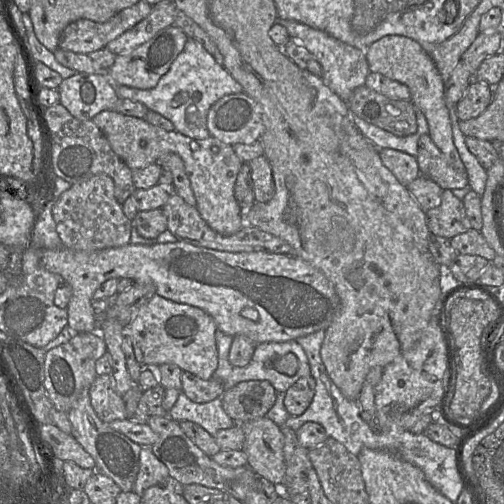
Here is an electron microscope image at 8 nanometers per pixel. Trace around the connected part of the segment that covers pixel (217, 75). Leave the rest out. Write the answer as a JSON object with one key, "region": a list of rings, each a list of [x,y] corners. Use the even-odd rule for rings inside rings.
{"region":[[[188,38],[183,51],[176,57],[170,69],[152,89],[137,89],[115,85],[118,98],[141,102],[149,110],[161,114],[172,122],[175,130],[193,139],[210,136],[207,128],[207,114],[210,107],[220,98],[243,92],[243,87],[230,73],[217,63],[204,46]]]}

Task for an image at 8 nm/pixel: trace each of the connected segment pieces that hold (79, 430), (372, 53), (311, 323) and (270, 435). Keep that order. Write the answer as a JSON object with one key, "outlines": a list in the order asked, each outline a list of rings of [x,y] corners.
{"outlines":[[[[89,389],[82,390],[75,406],[67,413],[67,416],[72,427],[71,435],[94,459],[95,471],[111,478],[121,491],[133,491],[139,472],[139,454],[142,446],[113,430],[98,418],[90,403]]],[[[388,35],[365,49],[369,71],[406,85],[411,94],[411,102],[421,112],[428,123],[429,136],[444,155],[448,164],[460,173],[467,173],[456,149],[452,135],[449,110],[444,98],[444,82],[433,61],[415,40],[400,36]]],[[[176,241],[151,245],[129,243],[93,252],[74,251],[63,246],[44,250],[41,262],[46,270],[59,274],[70,285],[72,296],[66,308],[68,326],[77,333],[97,331],[97,315],[91,307],[92,296],[101,284],[111,278],[151,283],[156,287],[157,295],[202,309],[212,317],[218,330],[232,337],[246,336],[255,345],[296,340],[326,330],[340,311],[340,299],[331,282],[319,269],[294,255],[264,251],[226,252]]],[[[267,417],[236,424],[241,425],[245,436],[242,450],[247,454],[247,465],[257,476],[281,487],[286,465],[280,427]]]]}

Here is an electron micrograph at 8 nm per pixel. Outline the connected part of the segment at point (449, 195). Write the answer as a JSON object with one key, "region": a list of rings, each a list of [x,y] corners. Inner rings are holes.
{"region":[[[449,189],[442,191],[440,205],[425,214],[427,227],[435,236],[451,239],[472,229],[463,200],[457,198]]]}

